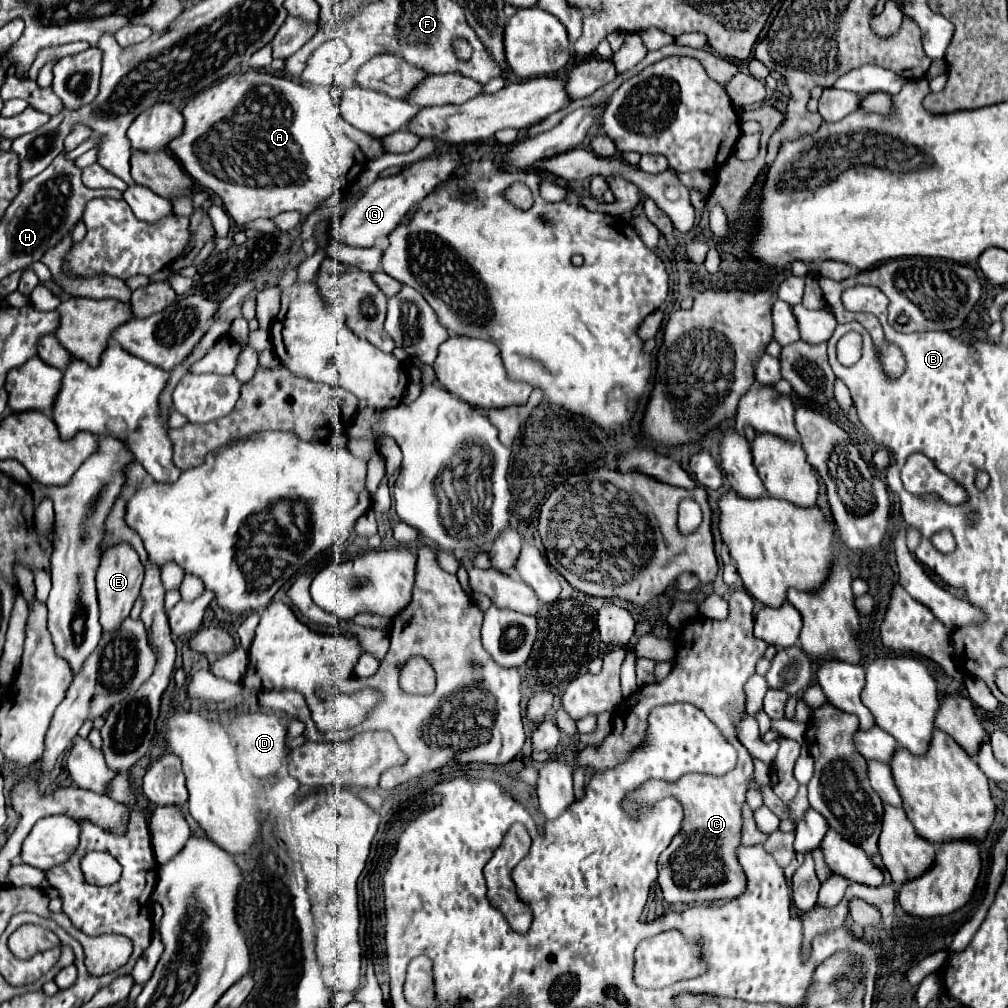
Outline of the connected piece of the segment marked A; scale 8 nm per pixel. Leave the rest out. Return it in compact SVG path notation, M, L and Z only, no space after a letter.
M259 71L229 75L197 93L185 105L183 117L185 131L169 143L169 149L199 185L221 197L225 211L237 225L259 217L271 219L285 211L299 211L305 217L335 191L347 191L365 165L359 145L337 127L339 109L317 105L317 91L311 85L287 77Z

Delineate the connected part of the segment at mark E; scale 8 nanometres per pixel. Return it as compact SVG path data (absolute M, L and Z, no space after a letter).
M121 543L103 553L103 559L101 559L101 565L97 571L97 593L99 593L103 631L119 629L119 625L129 617L133 603L139 597L141 583L143 583L143 565L141 565L137 553L127 543Z

